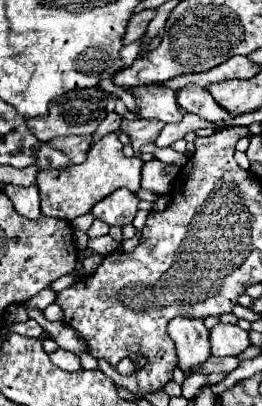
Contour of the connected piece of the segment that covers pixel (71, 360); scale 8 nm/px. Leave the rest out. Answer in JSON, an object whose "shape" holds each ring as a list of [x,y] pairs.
{"shape":[[[57,349],[57,351],[53,351],[49,357],[51,357],[53,365],[57,365],[59,369],[65,369],[65,371],[77,371],[77,369],[79,369],[79,359],[77,359],[77,355],[71,353],[71,351]]]}

